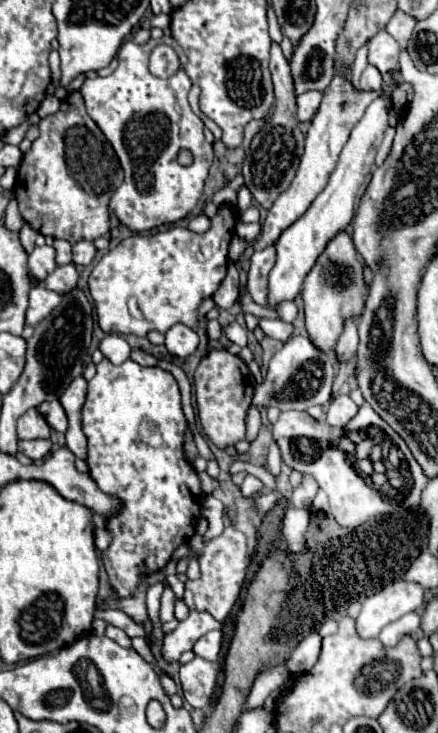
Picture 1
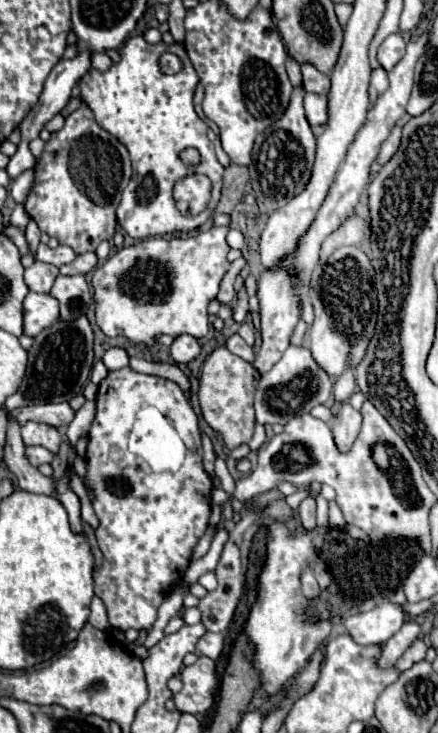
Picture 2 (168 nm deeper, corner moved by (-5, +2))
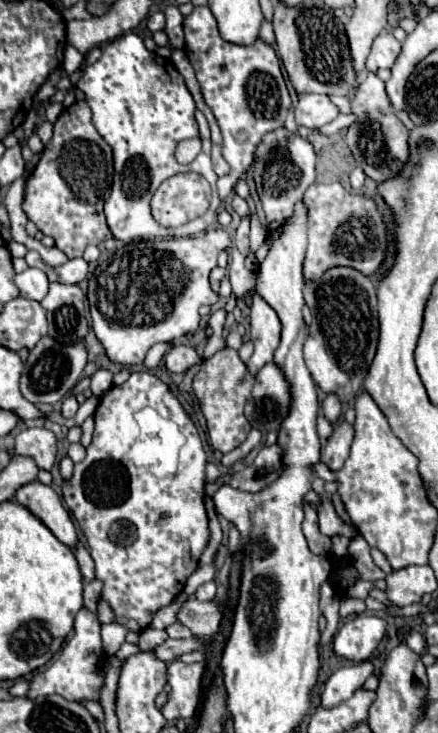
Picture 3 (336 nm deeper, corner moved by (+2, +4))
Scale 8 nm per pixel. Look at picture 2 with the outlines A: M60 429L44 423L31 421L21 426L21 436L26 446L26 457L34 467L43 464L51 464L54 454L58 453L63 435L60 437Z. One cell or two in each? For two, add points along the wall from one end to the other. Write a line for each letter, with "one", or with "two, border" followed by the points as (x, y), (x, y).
A: two, border (26, 446), (45, 446), (53, 454)

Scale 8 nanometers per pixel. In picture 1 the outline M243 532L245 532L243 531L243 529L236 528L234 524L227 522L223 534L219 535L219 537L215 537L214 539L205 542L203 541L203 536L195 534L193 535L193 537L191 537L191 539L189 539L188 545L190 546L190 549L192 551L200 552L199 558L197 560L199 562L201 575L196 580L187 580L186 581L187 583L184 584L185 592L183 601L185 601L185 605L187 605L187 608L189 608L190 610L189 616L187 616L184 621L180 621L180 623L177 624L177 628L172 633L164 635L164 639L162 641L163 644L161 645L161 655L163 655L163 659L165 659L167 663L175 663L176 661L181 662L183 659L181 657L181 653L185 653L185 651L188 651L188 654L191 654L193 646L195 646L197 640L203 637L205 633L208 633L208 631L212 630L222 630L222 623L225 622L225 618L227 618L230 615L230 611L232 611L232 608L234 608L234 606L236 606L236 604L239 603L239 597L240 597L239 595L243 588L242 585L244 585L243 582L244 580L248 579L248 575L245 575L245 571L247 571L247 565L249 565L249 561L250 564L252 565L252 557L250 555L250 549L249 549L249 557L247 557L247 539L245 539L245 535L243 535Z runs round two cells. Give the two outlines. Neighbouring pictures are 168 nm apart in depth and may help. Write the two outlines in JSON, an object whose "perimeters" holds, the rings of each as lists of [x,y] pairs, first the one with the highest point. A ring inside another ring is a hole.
{"perimeters":[[[[227,522],[223,534],[219,535],[219,537],[215,537],[214,539],[205,542],[203,541],[203,536],[195,534],[193,535],[193,537],[191,537],[191,539],[189,539],[188,545],[190,546],[190,549],[192,551],[200,552],[199,558],[197,560],[199,562],[200,573],[201,573],[201,575],[196,580],[187,580],[186,581],[187,583],[184,584],[185,592],[184,592],[183,601],[185,601],[185,605],[187,605],[187,608],[189,608],[189,610],[209,613],[211,616],[213,616],[214,619],[216,619],[216,621],[219,621],[219,623],[222,624],[225,622],[225,618],[227,618],[230,615],[230,611],[232,611],[232,608],[234,608],[234,606],[236,606],[236,604],[239,603],[239,597],[240,597],[239,595],[243,588],[242,585],[244,585],[243,582],[244,580],[248,579],[248,575],[245,575],[245,571],[247,571],[247,565],[249,565],[249,561],[250,564],[252,565],[252,557],[250,555],[250,549],[249,549],[249,557],[247,557],[247,539],[245,539],[245,535],[243,535],[243,532],[245,532],[243,531],[243,529],[236,528],[234,524]]],[[[190,610],[189,616],[177,624],[177,628],[164,635],[161,645],[161,655],[167,663],[181,662],[181,653],[192,653],[197,640],[208,631],[222,630],[222,624],[209,613]]]]}

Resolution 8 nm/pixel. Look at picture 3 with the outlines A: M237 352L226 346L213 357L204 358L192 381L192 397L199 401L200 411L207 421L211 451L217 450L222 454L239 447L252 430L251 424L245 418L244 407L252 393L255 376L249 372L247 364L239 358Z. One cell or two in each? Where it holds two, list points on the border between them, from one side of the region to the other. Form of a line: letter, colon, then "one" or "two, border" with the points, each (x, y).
A: one

